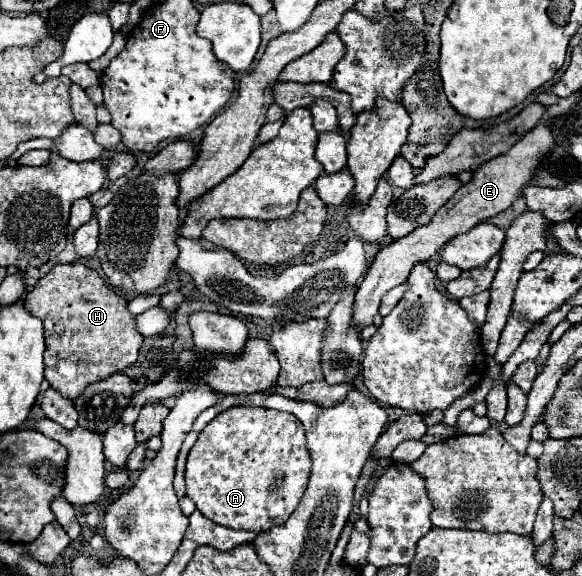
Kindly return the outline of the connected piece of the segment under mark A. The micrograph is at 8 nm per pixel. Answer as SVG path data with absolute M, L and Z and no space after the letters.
M232 407L224 413L220 413L216 419L212 419L204 431L198 435L198 441L194 443L194 447L188 453L188 463L186 463L186 495L196 503L198 511L212 519L214 523L222 525L222 527L230 527L230 529L252 529L252 531L268 531L274 525L282 525L292 511L296 509L300 497L304 495L306 483L310 477L310 453L306 447L306 437L304 437L304 429L300 425L300 421L296 417L292 417L290 413L282 413L282 411L274 411L274 409L260 409L260 407Z

